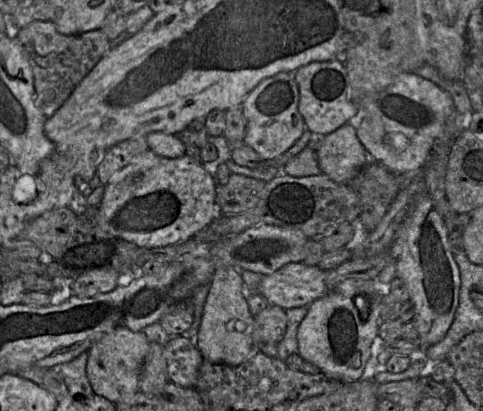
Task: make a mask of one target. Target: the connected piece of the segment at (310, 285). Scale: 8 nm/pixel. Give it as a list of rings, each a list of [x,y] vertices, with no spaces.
[[[296,262],[262,276],[258,285],[258,293],[269,305],[280,306],[284,310],[309,306],[328,291],[323,270]]]

